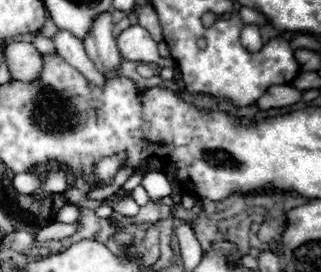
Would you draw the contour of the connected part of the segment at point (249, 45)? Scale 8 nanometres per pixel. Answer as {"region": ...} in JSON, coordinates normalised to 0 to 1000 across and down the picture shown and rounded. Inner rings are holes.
{"region":[[[766,92],[754,107],[754,158],[773,188],[804,188],[816,173],[816,143],[810,143],[810,114],[804,92]]]}

